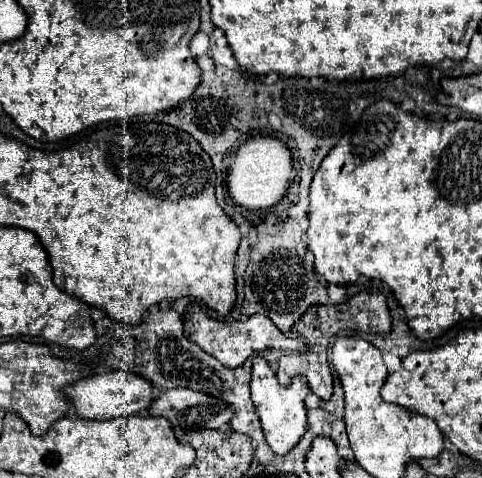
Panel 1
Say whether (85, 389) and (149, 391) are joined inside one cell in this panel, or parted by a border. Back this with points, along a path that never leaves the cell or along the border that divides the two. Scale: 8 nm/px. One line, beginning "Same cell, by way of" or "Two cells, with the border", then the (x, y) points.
Same cell, by way of (105, 386)

